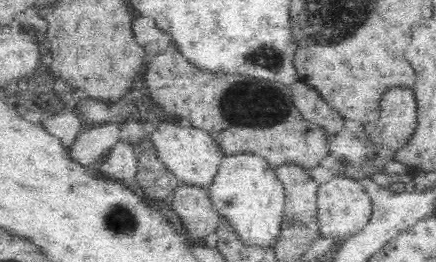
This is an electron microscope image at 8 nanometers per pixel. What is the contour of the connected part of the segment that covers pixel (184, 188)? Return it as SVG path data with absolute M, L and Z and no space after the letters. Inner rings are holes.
M183 182L176 187L169 204L179 215L188 237L196 243L215 233L224 219L213 206L208 186Z

